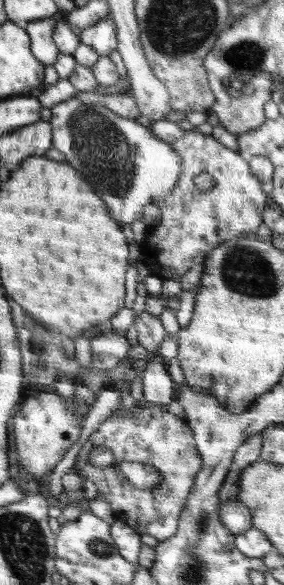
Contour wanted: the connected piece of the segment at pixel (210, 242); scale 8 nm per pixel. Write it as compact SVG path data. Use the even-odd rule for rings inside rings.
M197 129L186 130L182 138L174 139L171 145L175 147L176 153L183 158L183 173L180 175L179 183L163 199L156 200L158 206L158 219L153 227L149 227L146 237L139 244L139 262L147 266L150 275L160 277L161 280L170 280L176 276L184 276L192 267L203 264L212 253L212 249L226 241L236 239L248 231L256 231L260 225L260 215L264 215L266 207L266 195L260 187L260 180L256 179L248 167L248 163L232 149L218 142L212 135L202 134ZM199 173L212 175L215 181L210 190L200 190L196 187L193 177Z

